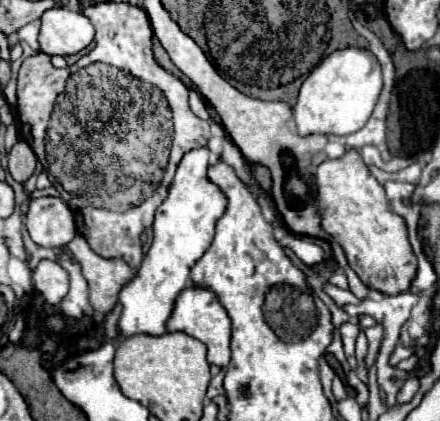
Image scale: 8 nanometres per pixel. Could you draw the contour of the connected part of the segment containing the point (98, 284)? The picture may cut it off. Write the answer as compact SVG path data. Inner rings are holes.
M76 235L68 243L68 249L80 263L82 275L88 281L92 307L106 315L118 301L120 289L134 277L132 269L122 259L104 259L94 253L82 235Z

